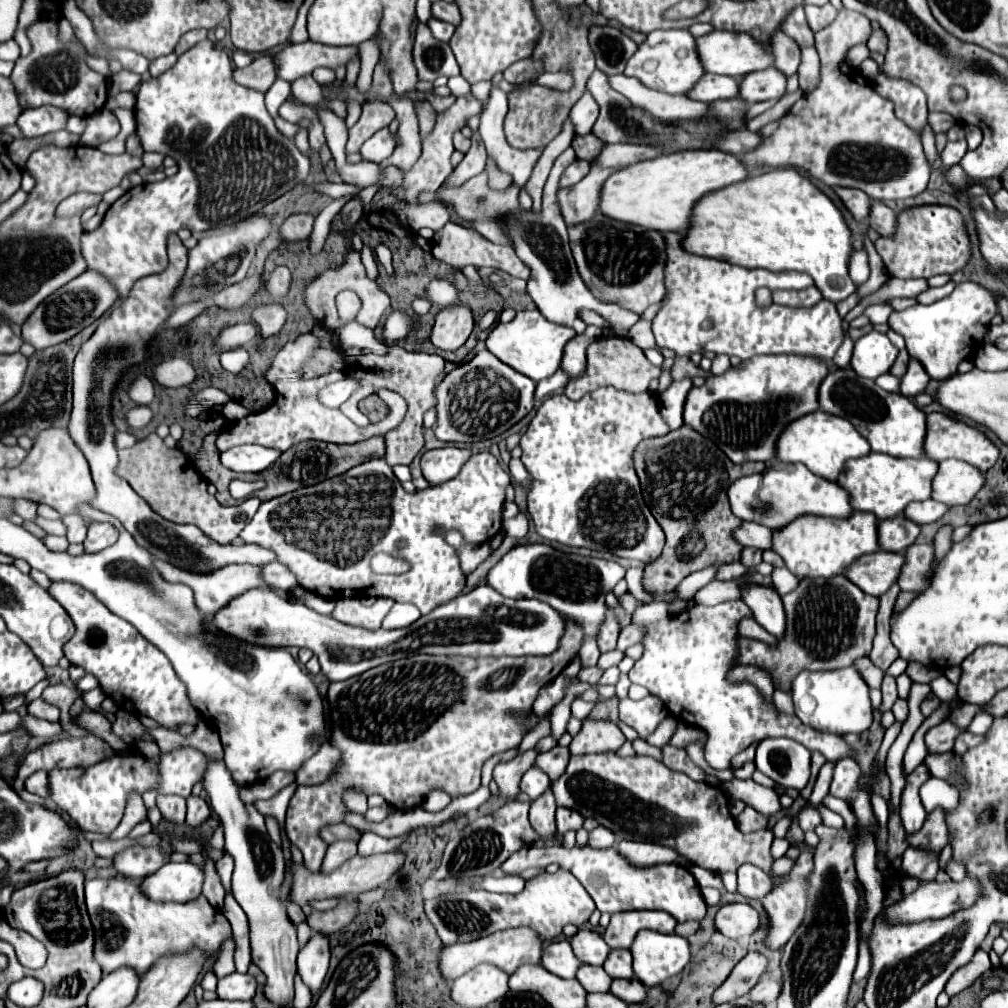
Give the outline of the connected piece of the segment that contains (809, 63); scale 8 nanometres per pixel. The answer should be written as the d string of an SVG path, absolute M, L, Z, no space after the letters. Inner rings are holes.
M802 46L800 50L802 50L802 62L800 62L800 68L798 68L800 88L804 92L808 92L818 82L820 62L818 62L818 52L816 52L814 46Z

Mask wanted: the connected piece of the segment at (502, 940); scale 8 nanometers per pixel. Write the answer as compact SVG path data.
M512 928L512 930L494 932L490 936L484 936L484 938L472 940L472 942L454 942L454 944L442 946L438 968L440 968L440 974L444 976L444 980L448 984L452 984L458 976L466 974L468 970L476 968L478 964L492 964L492 966L498 966L500 970L504 970L506 974L512 974L524 964L540 964L540 956L542 956L542 942L538 940L538 936L534 936L534 932L530 932L530 928Z

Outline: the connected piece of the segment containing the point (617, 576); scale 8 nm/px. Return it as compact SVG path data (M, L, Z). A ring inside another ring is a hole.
M520 544L488 572L488 584L508 598L538 598L548 602L558 614L574 620L584 630L580 648L582 666L596 666L600 650L596 644L600 624L606 620L606 594L624 578L624 568L612 560L564 554L548 544Z

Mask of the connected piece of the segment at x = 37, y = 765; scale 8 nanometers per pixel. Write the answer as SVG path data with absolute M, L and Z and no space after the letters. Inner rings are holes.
M64 736L46 744L36 746L30 750L18 770L18 778L14 782L14 790L22 792L24 782L30 774L38 770L54 770L54 768L76 768L76 766L90 766L100 760L102 754L102 742L94 736L86 738L72 738Z

